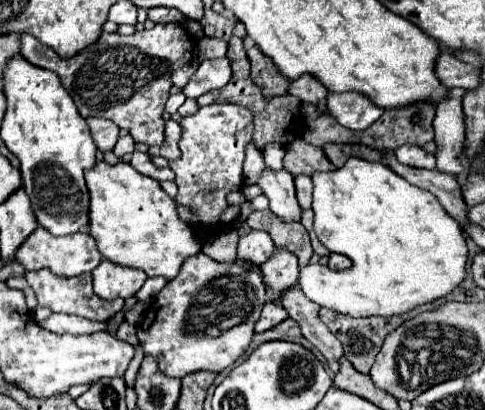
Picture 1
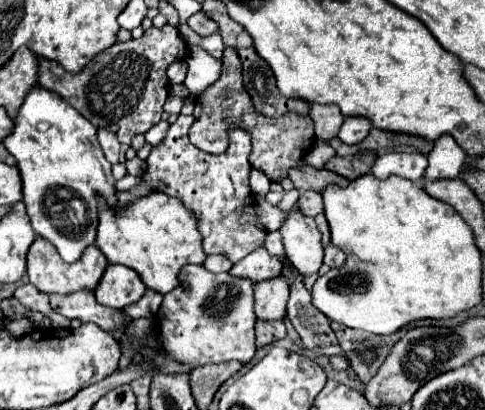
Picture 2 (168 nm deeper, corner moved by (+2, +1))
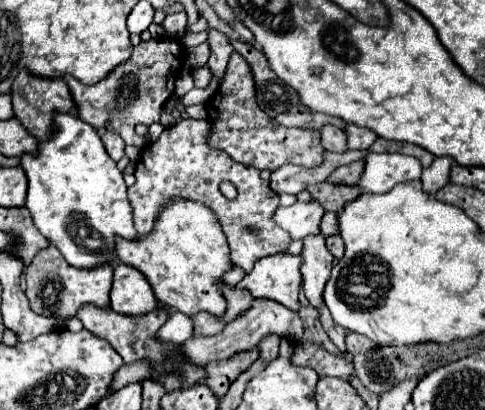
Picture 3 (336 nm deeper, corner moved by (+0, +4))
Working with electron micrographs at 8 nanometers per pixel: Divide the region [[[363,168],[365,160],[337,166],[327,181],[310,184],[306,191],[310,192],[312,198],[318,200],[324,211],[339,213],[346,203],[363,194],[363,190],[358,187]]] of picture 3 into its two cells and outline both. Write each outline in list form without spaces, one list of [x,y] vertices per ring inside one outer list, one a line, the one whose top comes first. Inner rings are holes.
[[[358,160],[343,166],[337,166],[327,178],[327,182],[333,184],[358,185],[365,168],[365,160]]]
[[[327,181],[310,184],[306,191],[310,192],[312,198],[318,200],[324,211],[333,213],[341,212],[346,203],[363,194],[358,185],[333,184]]]

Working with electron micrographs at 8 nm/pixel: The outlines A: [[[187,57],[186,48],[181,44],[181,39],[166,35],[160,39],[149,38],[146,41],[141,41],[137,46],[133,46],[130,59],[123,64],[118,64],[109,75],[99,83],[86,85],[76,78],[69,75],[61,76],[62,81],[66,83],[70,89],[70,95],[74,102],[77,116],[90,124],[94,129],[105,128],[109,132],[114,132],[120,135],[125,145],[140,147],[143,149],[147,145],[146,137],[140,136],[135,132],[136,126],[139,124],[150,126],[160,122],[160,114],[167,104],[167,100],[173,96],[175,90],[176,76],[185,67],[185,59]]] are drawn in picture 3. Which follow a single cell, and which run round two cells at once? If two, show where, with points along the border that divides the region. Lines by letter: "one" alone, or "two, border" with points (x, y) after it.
A: one

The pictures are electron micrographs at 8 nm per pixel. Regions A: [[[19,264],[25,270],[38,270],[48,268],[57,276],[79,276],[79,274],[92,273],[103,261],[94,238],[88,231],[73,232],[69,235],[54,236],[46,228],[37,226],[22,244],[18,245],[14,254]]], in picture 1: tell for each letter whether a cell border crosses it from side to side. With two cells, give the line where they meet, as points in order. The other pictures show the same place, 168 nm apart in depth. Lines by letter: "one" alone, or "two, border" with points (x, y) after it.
A: one

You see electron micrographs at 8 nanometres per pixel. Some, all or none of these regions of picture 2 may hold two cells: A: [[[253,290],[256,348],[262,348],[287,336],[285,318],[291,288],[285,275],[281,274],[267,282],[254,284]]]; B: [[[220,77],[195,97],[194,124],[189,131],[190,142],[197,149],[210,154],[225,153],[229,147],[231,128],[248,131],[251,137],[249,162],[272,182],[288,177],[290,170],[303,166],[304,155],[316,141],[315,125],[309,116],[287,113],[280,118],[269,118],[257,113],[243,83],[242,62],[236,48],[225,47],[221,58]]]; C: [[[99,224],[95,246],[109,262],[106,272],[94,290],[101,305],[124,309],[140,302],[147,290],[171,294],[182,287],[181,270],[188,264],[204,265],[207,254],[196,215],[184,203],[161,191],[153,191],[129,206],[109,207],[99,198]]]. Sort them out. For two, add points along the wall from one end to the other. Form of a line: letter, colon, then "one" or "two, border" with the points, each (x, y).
A: two, border (256, 320), (270, 321), (284, 320)
B: one
C: two, border (109, 264), (116, 263), (129, 266), (139, 276), (147, 289)

